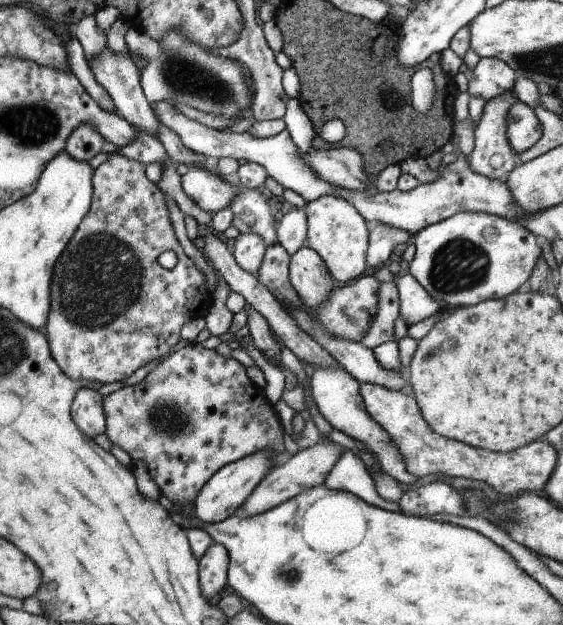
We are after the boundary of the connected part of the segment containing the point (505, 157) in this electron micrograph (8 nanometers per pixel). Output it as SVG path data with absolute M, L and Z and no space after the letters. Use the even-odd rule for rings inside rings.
M514 87L500 95L489 99L483 108L482 116L475 129L474 140L475 148L467 156L470 167L479 174L495 180L504 180L507 175L516 167L517 157L512 146L509 144L507 134L509 126L509 111L514 104L520 102Z

